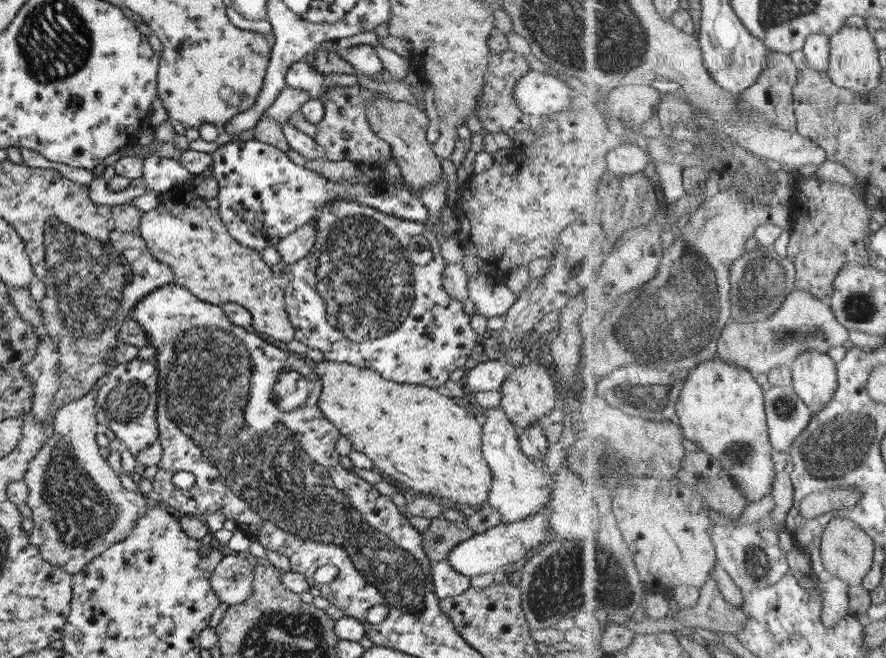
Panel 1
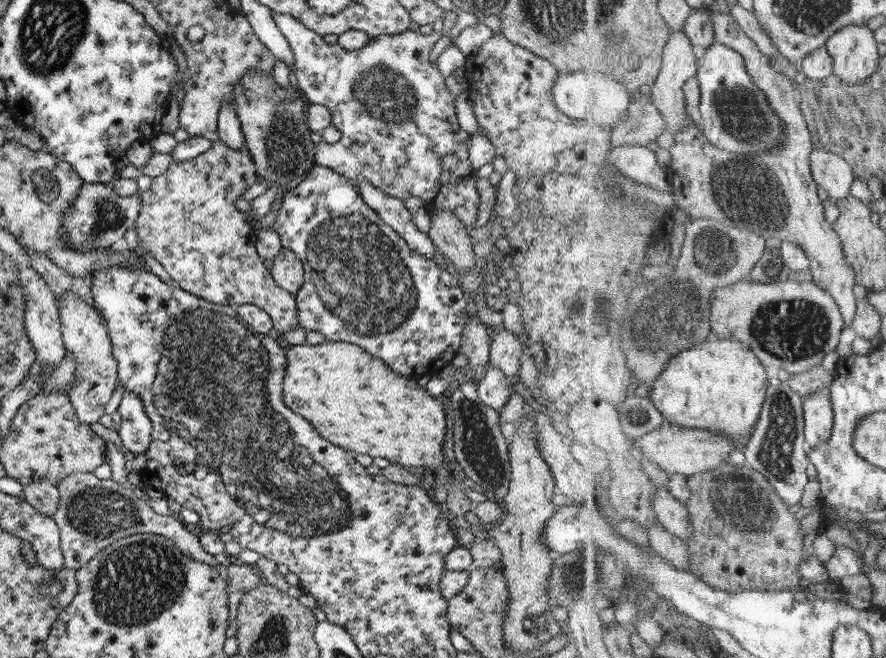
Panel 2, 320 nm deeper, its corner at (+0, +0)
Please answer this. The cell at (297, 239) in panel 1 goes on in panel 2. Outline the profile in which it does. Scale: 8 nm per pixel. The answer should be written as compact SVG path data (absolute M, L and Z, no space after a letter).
M281 248L272 261L269 272L274 283L294 295L303 284L301 261L292 251L285 248Z

